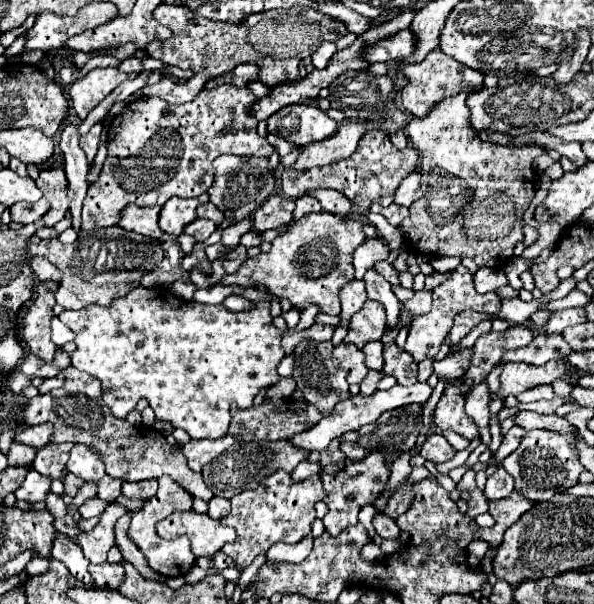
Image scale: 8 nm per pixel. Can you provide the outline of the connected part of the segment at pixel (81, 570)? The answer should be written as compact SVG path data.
M58 535L58 541L54 541L54 549L52 549L52 557L62 561L68 571L78 579L82 581L84 585L94 585L90 573L88 573L88 565L90 561L86 561L82 549L78 545L74 545L66 535Z

